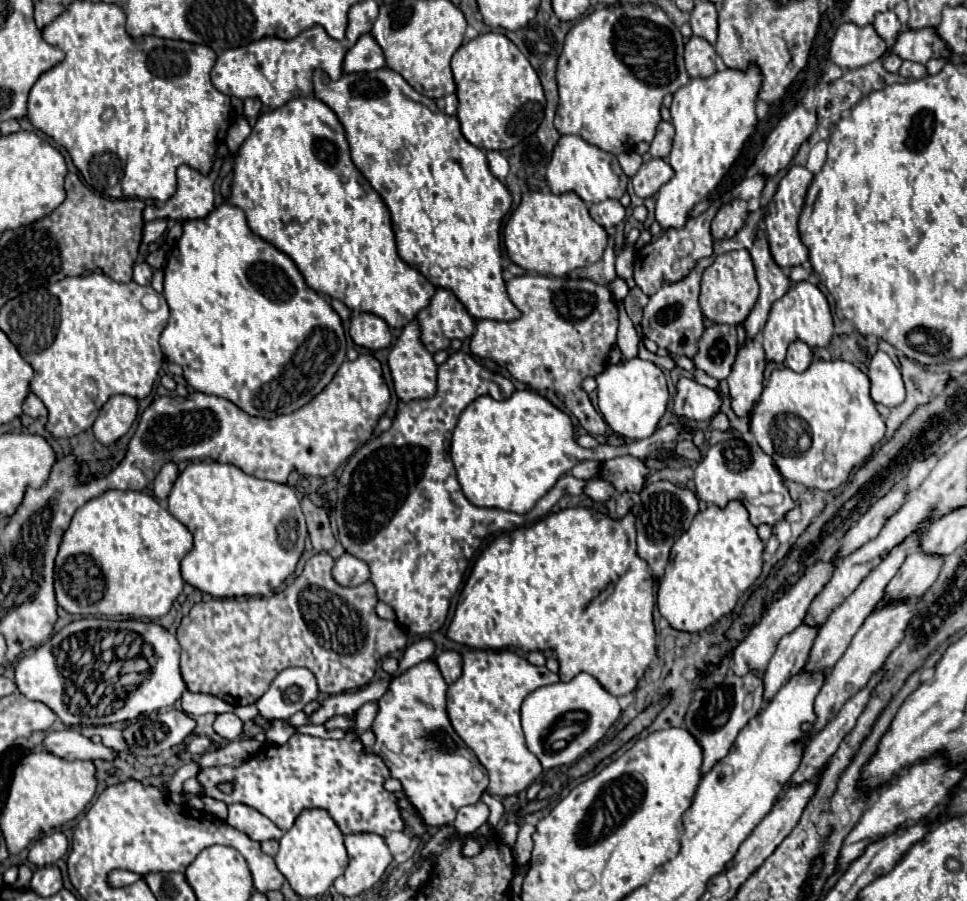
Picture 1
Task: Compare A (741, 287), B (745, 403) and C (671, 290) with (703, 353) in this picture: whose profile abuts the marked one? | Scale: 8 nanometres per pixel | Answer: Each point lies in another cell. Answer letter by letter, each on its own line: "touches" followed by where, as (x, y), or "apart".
A: touches (725, 324)
B: touches (732, 364)
C: touches (697, 343)

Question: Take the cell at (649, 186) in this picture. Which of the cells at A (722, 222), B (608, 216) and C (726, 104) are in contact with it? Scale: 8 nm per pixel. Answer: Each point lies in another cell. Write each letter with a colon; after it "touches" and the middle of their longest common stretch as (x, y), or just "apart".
A: apart
B: apart
C: touches (670, 178)

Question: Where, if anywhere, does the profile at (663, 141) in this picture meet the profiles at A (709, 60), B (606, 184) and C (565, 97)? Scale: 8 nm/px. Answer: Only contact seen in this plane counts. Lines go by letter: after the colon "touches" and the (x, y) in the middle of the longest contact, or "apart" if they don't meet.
A: apart
B: apart
C: touches (655, 131)

